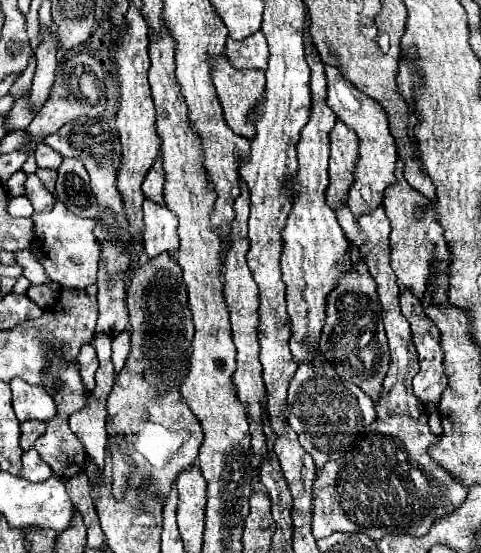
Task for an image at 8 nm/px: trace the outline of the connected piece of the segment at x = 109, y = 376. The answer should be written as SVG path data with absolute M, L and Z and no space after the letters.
M98 334L98 336L94 338L92 346L96 348L96 352L98 352L98 362L100 362L100 366L98 366L98 370L96 370L96 388L94 388L94 392L90 394L86 408L76 410L76 412L68 418L70 430L78 436L78 440L82 442L82 446L84 446L84 450L86 450L86 454L88 454L88 456L94 460L94 464L98 466L98 470L96 470L96 474L94 474L94 484L100 480L100 474L102 474L102 470L104 470L106 444L108 444L108 434L106 434L106 398L108 398L108 394L110 394L110 390L112 390L112 384L114 384L114 366L112 366L112 348L110 348L110 344L112 344L112 338L106 336L106 334Z

